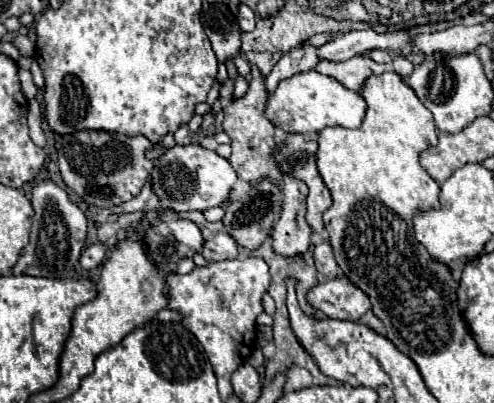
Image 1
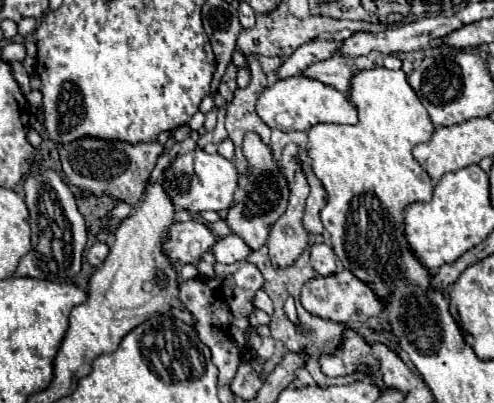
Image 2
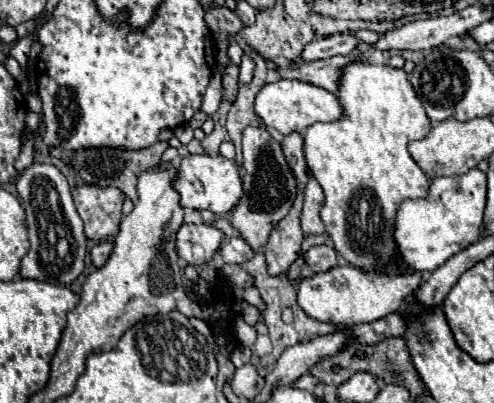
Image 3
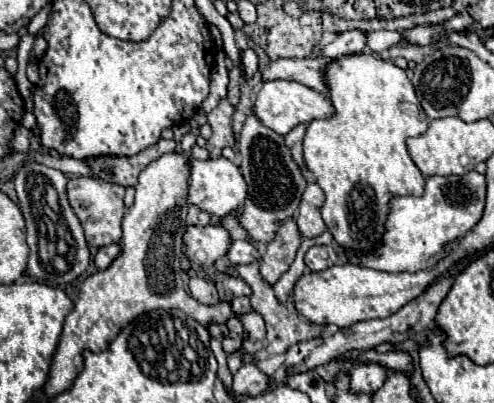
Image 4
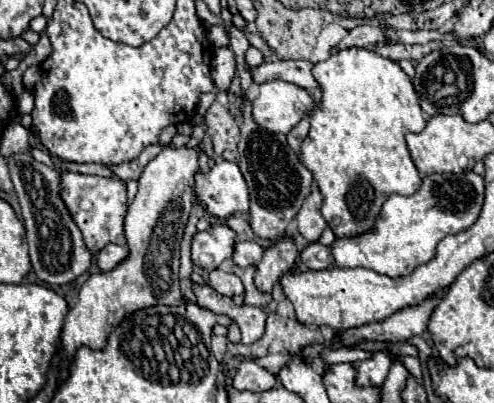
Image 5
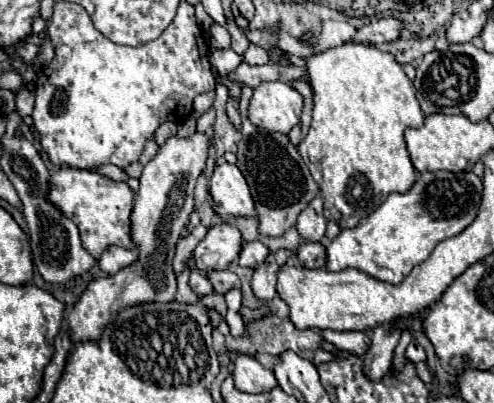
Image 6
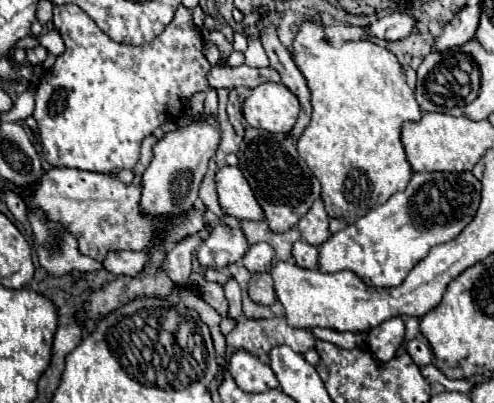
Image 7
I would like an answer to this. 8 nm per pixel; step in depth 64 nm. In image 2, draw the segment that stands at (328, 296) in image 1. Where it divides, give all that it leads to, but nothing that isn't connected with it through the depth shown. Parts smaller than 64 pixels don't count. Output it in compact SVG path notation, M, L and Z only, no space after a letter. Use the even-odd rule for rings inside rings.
M346 268L340 272L334 272L330 276L316 276L316 278L308 280L302 286L300 302L310 314L324 318L324 320L332 320L332 322L342 322L342 324L366 322L370 318L380 318L386 312L384 302L374 294L374 290Z

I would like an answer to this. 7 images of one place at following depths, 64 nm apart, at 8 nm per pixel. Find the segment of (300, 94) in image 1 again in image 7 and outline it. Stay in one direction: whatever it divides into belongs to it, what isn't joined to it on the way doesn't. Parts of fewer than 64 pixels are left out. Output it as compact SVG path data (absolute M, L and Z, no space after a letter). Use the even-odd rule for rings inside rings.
M266 82L252 90L242 106L244 118L252 128L272 134L290 134L300 112L298 98L282 84Z

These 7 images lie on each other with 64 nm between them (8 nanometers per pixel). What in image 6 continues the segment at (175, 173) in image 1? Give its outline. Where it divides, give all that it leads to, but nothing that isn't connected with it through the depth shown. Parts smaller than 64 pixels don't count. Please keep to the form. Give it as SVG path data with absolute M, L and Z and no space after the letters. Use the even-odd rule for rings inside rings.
M218 164L210 178L210 196L216 214L224 216L256 216L250 188L234 164Z

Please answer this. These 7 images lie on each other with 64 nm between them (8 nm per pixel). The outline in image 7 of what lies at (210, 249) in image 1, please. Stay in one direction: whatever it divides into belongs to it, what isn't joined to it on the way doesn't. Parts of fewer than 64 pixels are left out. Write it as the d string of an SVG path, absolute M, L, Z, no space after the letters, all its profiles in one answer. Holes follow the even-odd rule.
M254 244L250 246L250 250L246 252L242 264L250 270L250 272L266 272L274 262L274 248L270 244Z

